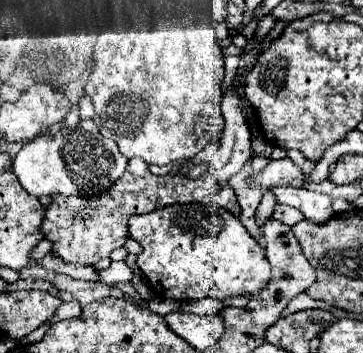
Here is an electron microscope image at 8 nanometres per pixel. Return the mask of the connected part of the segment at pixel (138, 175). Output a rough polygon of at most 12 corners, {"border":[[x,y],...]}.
{"border":[[132,158],[96,200],[54,196],[42,232],[94,266],[128,240],[128,218],[202,202],[210,174],[154,176]]}

